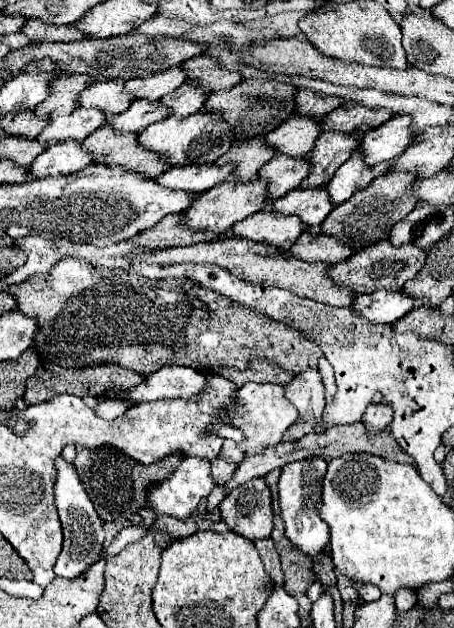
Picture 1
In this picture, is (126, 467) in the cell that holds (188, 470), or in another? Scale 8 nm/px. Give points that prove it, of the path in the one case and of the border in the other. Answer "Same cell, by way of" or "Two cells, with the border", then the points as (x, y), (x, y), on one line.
Two cells, with the border (148, 506), (147, 495), (150, 488), (154, 484), (162, 483), (165, 479), (168, 479), (175, 472), (175, 469), (179, 468), (182, 456)

